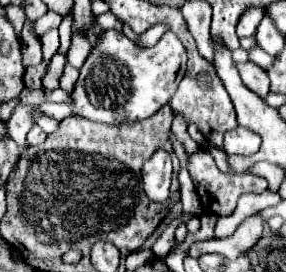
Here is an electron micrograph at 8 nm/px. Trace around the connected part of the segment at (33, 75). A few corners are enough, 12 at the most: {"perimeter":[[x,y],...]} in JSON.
{"perimeter":[[49,61],[27,67],[25,87],[41,89]]}

